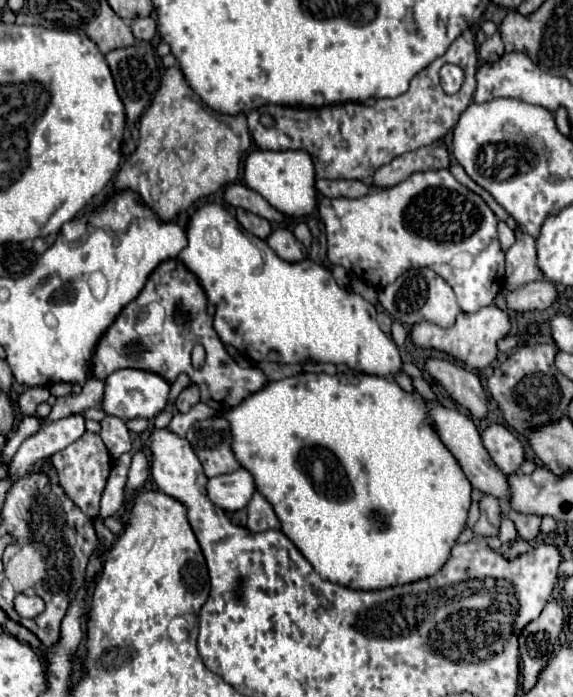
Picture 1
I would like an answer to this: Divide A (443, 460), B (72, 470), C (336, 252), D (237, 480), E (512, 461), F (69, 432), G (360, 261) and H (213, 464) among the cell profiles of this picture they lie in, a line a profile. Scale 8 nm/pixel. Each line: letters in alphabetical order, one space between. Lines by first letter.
A
B
C G
D
E
F
H

